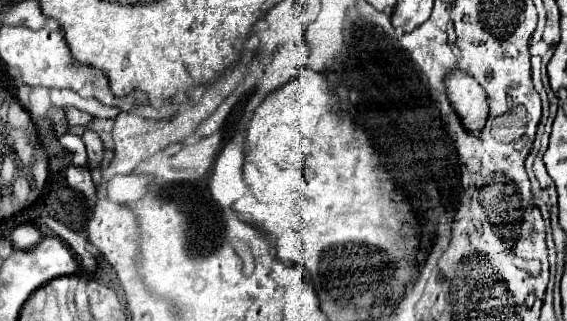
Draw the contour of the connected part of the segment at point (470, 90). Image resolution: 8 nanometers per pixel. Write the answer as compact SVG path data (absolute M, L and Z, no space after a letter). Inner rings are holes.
M460 71L450 73L450 77L446 79L446 87L448 97L466 129L480 131L488 117L488 101L484 89L472 77L462 75Z

